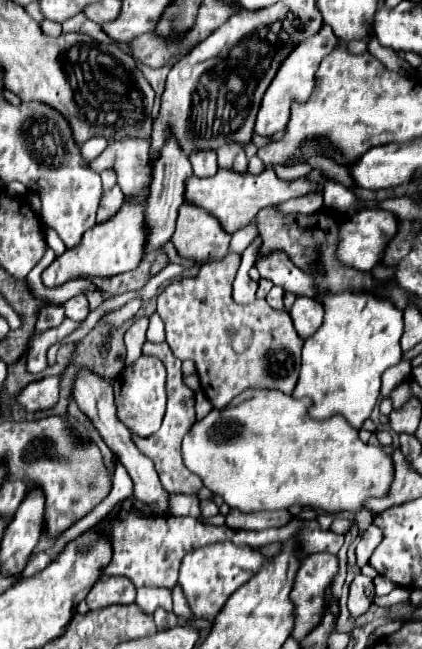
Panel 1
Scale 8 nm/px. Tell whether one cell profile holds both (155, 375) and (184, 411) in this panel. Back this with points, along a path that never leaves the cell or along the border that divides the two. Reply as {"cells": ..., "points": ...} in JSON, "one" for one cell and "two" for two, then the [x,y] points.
{"cells":"two","points":[[133,436],[143,438],[154,436],[154,433],[160,430],[167,407],[167,373],[164,364],[158,357],[142,355]]}

